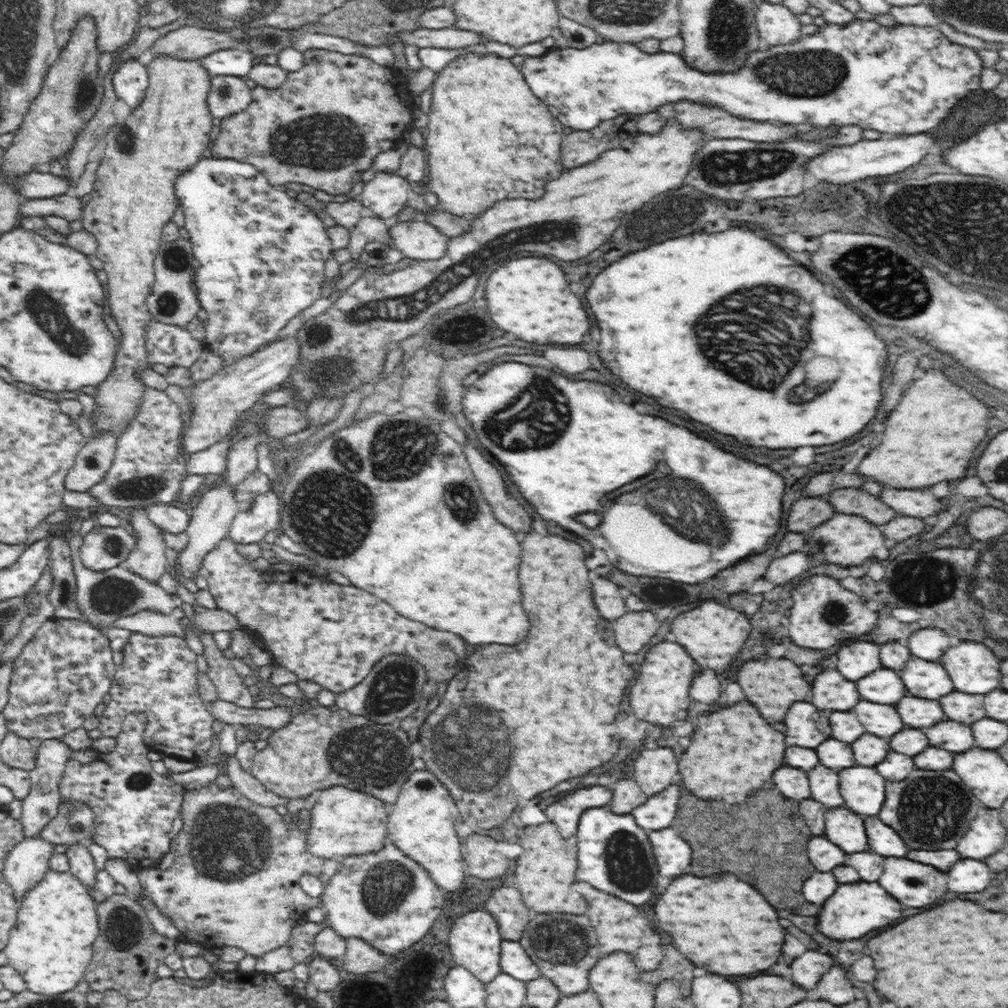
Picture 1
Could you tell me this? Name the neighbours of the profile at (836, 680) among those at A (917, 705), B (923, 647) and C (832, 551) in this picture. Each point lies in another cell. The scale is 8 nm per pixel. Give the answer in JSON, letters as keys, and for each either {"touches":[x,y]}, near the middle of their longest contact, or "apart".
{"A":"apart","B":"apart","C":"apart"}

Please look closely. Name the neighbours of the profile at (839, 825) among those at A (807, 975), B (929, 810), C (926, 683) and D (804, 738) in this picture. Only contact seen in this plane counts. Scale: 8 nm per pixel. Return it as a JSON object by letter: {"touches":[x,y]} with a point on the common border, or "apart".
{"A":"apart","B":"apart","C":"apart","D":"apart"}

